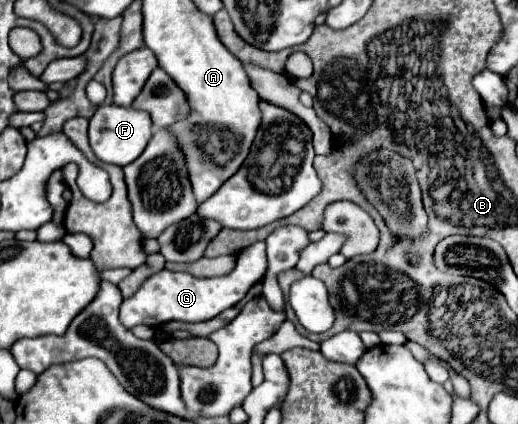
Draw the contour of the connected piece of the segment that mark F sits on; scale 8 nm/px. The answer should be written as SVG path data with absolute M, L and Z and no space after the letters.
M101 104L95 116L89 120L89 142L95 156L103 162L125 166L141 156L147 142L151 140L151 118L147 112L139 112L135 108L123 108L117 104Z

